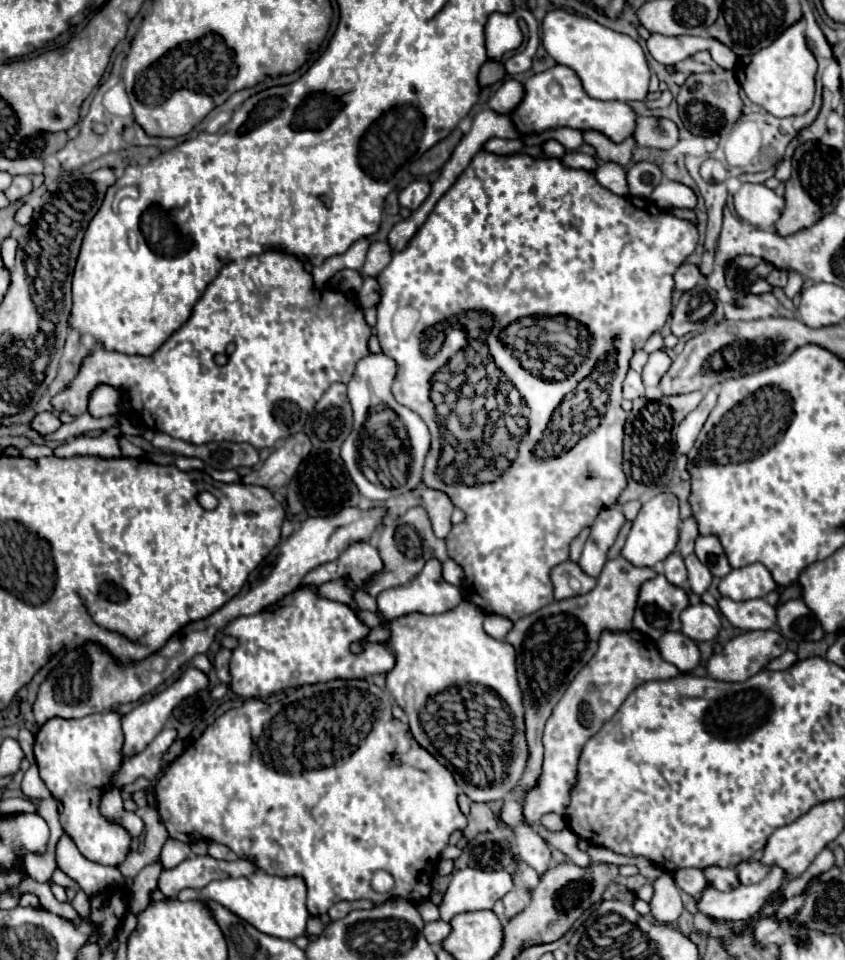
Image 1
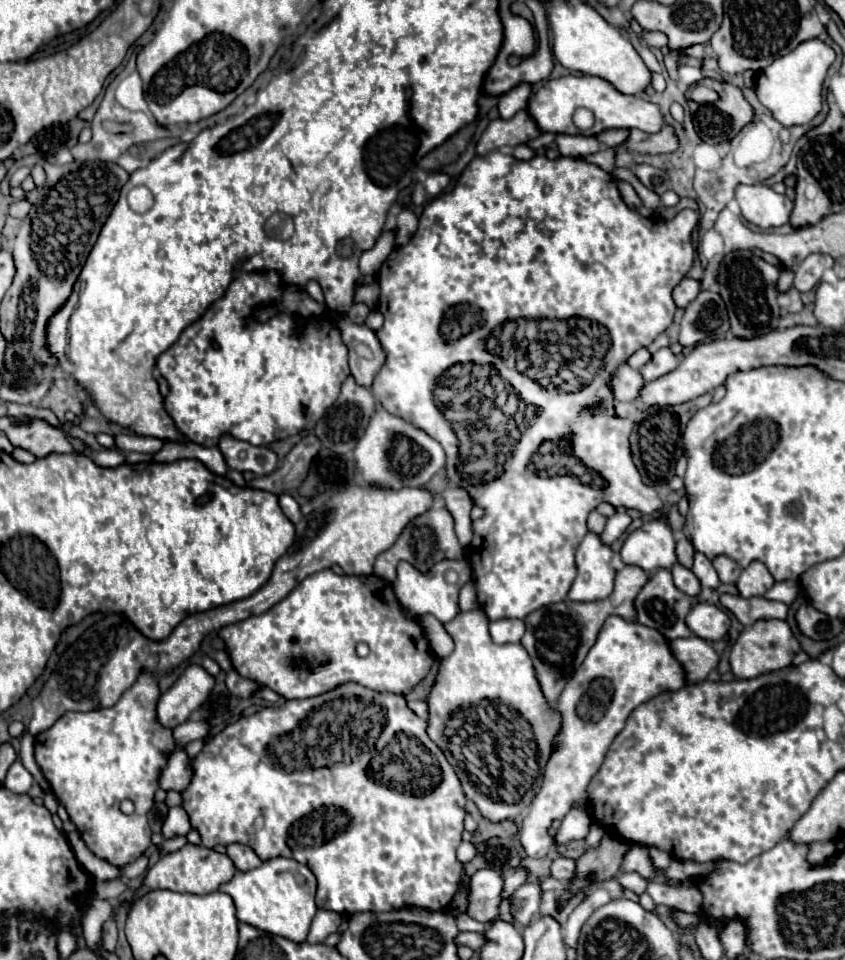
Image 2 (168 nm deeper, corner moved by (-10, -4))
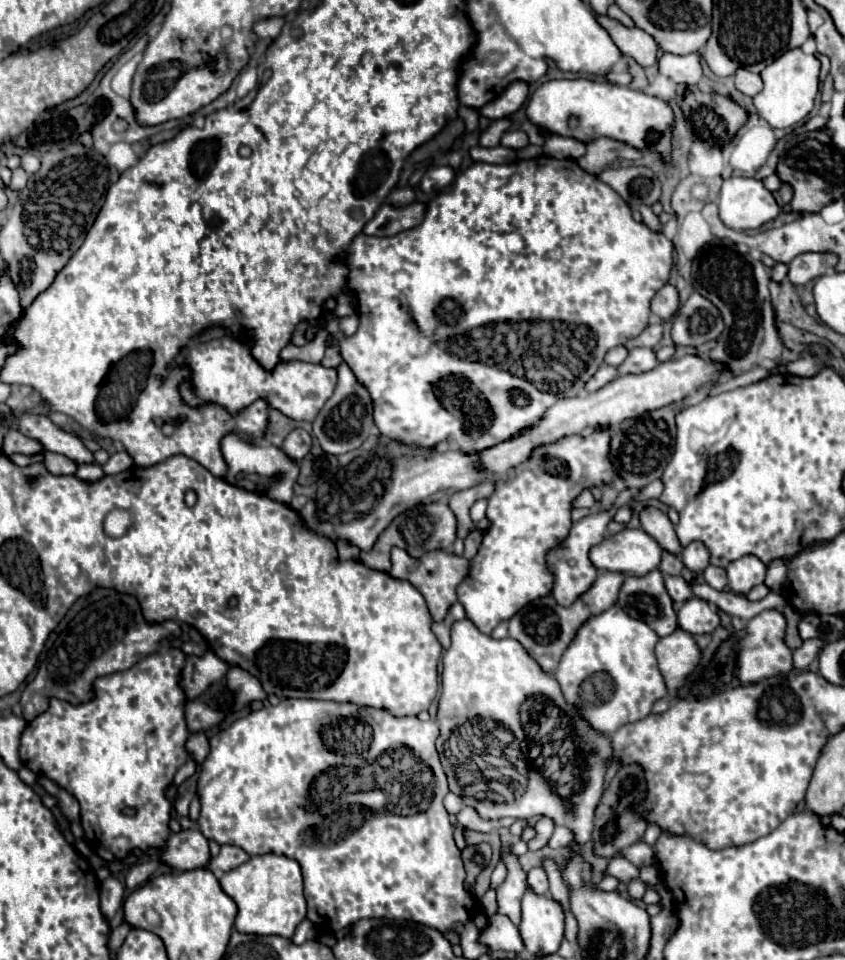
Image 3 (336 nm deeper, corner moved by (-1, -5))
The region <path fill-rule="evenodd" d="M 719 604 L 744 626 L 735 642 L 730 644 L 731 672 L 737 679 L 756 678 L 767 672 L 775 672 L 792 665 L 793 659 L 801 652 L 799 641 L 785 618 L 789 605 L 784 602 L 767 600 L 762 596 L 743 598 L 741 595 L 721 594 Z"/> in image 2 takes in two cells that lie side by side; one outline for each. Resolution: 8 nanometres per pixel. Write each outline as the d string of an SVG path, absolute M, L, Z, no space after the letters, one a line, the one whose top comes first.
M726 593L719 595L719 604L734 614L744 627L750 627L754 622L763 619L784 620L789 608L784 602L767 600L762 596L743 598L741 595Z
M763 619L754 622L750 627L744 627L740 636L730 644L729 651L731 672L737 679L756 678L792 665L796 654L801 652L801 647L786 621Z

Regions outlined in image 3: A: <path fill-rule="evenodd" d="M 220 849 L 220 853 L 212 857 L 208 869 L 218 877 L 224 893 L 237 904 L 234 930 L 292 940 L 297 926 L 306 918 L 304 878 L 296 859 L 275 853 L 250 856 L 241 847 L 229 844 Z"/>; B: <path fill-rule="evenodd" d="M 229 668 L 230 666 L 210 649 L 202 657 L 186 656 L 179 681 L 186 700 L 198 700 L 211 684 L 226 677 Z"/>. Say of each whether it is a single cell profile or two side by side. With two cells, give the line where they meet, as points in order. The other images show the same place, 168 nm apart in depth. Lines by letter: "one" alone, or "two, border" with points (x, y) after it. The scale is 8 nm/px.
A: two, border (250, 856), (244, 863), (223, 872), (218, 877)
B: one

